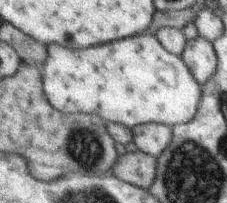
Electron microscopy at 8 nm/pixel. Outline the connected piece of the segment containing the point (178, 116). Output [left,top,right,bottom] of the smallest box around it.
[40,33,202,129]

